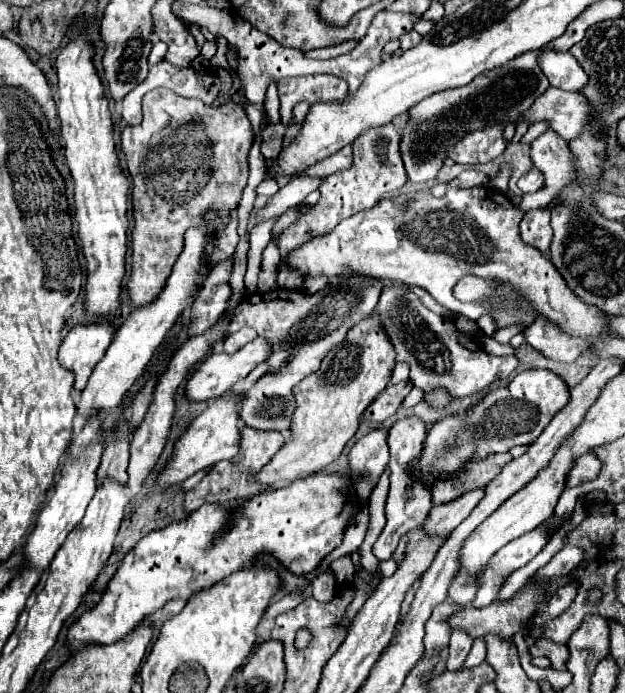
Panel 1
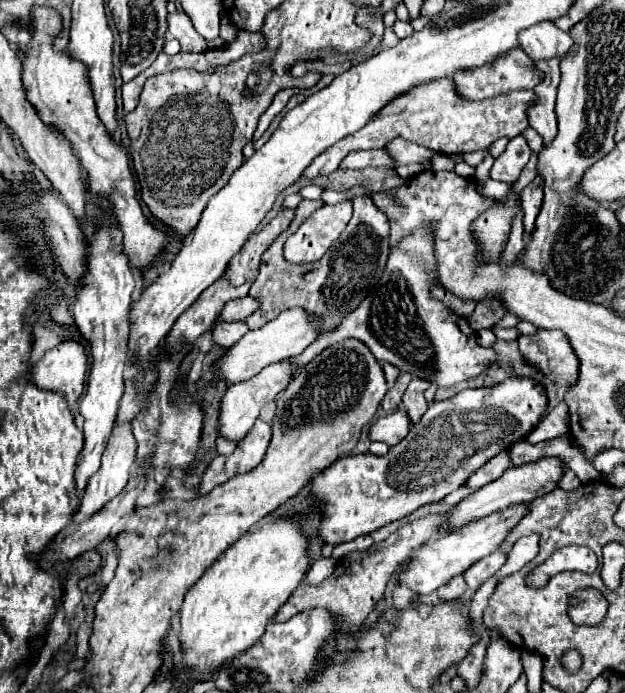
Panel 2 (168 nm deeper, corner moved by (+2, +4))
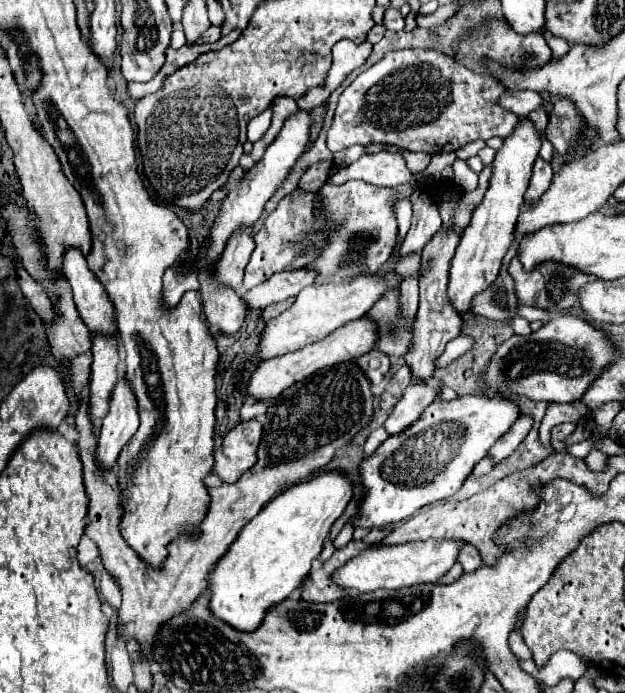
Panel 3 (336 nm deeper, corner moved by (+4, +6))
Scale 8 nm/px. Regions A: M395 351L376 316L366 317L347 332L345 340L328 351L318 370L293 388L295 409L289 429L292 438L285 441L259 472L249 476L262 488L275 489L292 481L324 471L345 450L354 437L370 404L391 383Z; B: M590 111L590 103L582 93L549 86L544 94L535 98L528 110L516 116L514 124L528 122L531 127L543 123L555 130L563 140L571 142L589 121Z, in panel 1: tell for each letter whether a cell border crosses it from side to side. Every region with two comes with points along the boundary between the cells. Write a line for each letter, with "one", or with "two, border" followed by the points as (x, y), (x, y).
A: one
B: one

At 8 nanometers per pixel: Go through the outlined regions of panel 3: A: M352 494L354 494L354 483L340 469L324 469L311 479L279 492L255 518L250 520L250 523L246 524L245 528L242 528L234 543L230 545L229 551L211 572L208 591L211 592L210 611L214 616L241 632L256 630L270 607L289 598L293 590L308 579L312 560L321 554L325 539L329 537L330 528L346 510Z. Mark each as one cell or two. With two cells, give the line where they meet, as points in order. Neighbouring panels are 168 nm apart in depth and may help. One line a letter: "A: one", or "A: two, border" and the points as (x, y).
A: one

